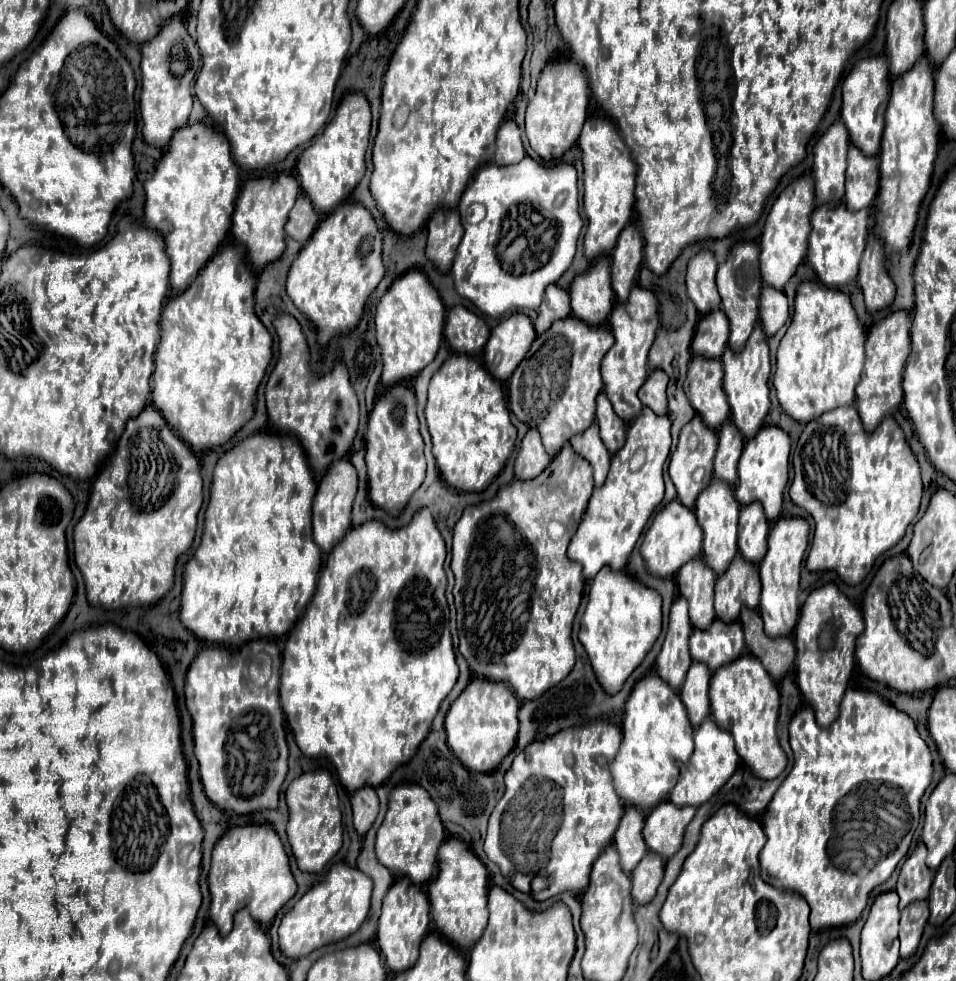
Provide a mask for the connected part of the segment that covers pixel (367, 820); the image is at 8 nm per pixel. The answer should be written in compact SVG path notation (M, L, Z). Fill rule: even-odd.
M364 785L350 795L350 803L354 813L354 829L358 835L364 835L378 815L378 797L370 785Z

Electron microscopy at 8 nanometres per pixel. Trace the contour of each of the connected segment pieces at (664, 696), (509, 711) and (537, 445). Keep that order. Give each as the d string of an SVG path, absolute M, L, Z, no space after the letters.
M646 675L632 687L624 707L622 743L610 763L614 789L626 805L652 809L676 785L678 761L688 761L694 749L694 729L688 721L686 707L676 689L658 675Z
M472 677L468 687L450 705L446 715L446 741L466 769L476 773L492 773L500 761L514 749L518 733L518 709L520 701L504 681L488 681L484 677Z
M530 427L522 439L520 453L516 457L514 477L524 477L524 479L536 477L536 473L542 473L548 463L550 463L550 455L546 453L540 441L540 433Z

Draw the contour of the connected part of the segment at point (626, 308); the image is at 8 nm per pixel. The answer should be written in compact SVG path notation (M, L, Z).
M634 285L628 301L616 301L616 305L612 307L612 313L608 317L608 325L610 325L610 331L614 333L616 343L602 361L604 391L606 391L614 411L626 423L630 423L632 417L636 417L636 413L640 413L640 409L642 409L642 403L638 399L638 389L646 381L648 351L650 351L652 341L654 341L654 333L660 325L656 313L658 313L658 301L656 301L654 293L640 287L640 285Z

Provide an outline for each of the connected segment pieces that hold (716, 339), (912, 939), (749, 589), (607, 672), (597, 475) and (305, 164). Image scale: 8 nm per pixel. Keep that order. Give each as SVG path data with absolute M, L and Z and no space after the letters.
M716 309L700 317L696 335L692 341L692 353L702 357L720 359L728 343L728 317L724 311Z
M916 901L904 907L902 911L902 921L900 921L900 955L910 957L922 937L924 923L928 921L928 901Z
M740 553L732 559L728 569L718 575L714 589L714 609L724 621L734 621L742 609L748 605L756 609L760 603L760 573L758 567L746 561Z
M608 565L592 579L592 587L590 587L590 597L588 597L588 605L582 617L582 627L580 627L580 641L584 645L584 649L590 655L590 663L596 669L596 675L600 677L600 685L604 685L604 689L608 689L608 693L616 693L616 689L620 689L620 685L628 679L628 675L642 663L642 659L646 657L646 653L650 651L650 647L654 645L654 641L660 635L662 629L662 597L656 589L650 589L642 583L638 583L626 569L614 571Z
M594 423L590 425L586 431L574 435L570 439L574 451L578 455L582 455L594 469L594 483L596 487L600 487L604 483L604 477L608 475L608 469L610 469L610 451L606 449L604 441L600 439L600 427Z
M362 91L348 93L338 105L334 119L326 131L310 147L306 147L298 161L300 187L322 215L330 213L340 201L346 201L366 171L366 149L370 139L370 103Z

